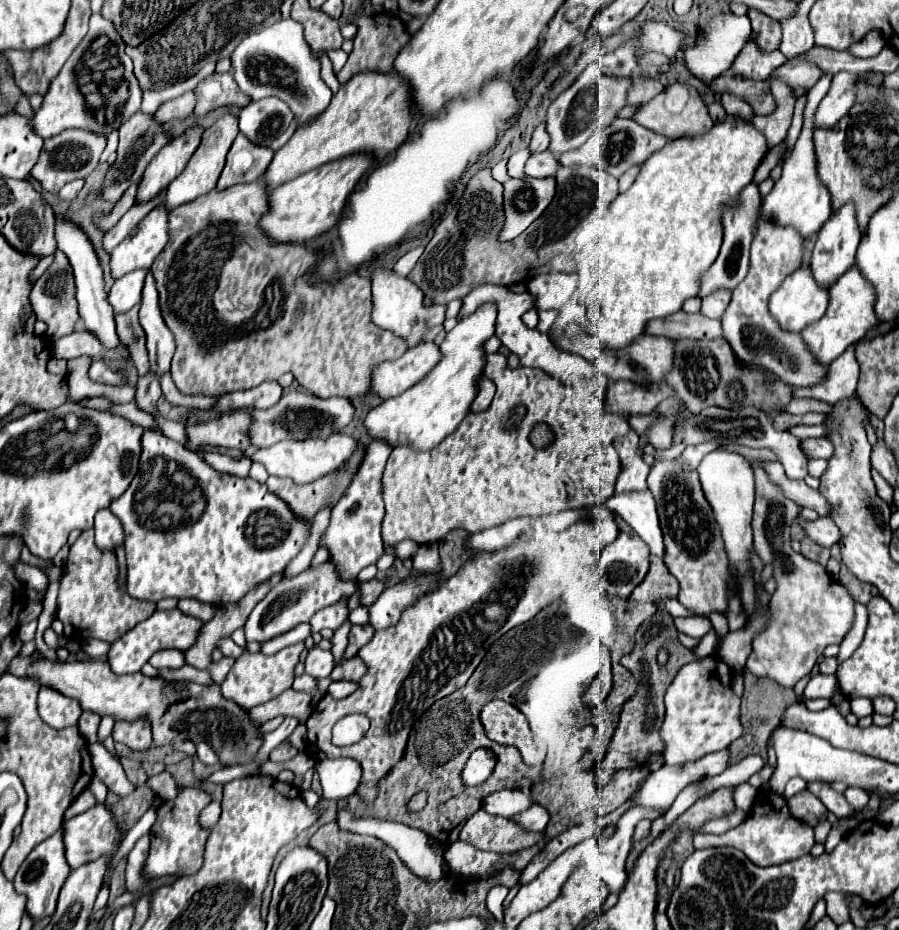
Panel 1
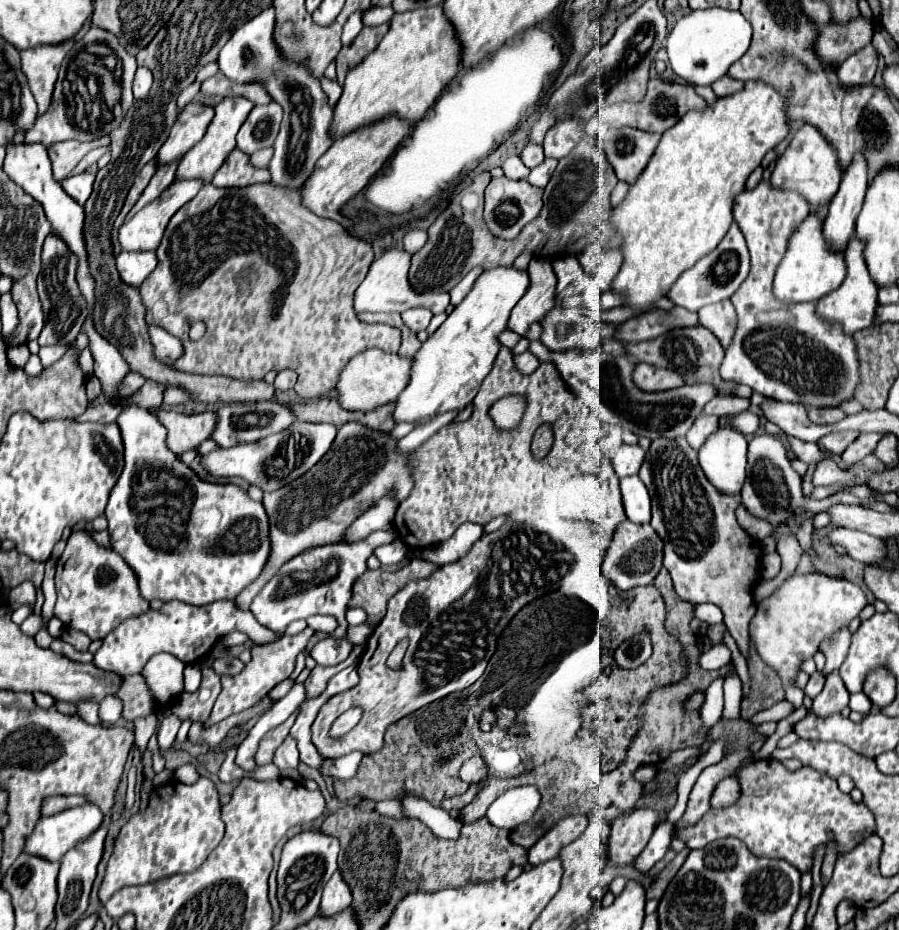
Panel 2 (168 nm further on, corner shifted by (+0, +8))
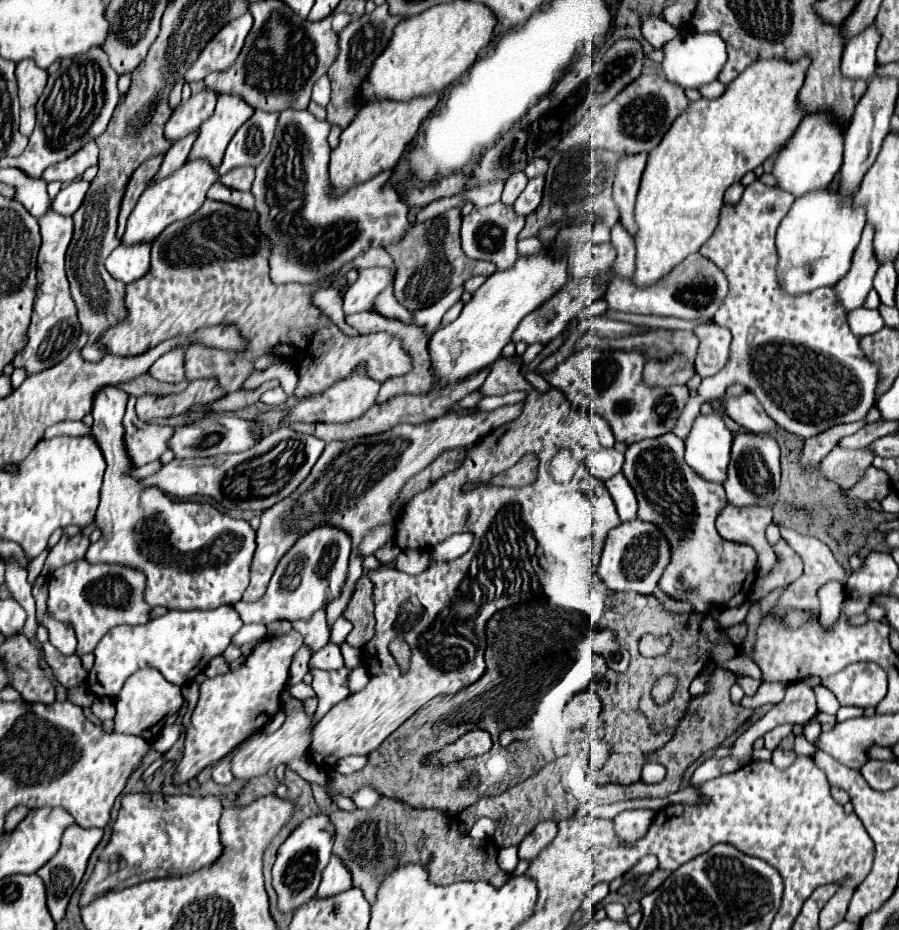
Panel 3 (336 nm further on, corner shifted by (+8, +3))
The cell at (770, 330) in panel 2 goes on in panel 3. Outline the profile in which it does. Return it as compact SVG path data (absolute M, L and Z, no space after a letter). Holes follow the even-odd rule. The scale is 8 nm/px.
M753 181L735 207L723 205L717 231L699 249L725 273L729 283L729 293L713 321L731 331L733 343L725 369L703 379L697 397L685 405L673 429L681 439L687 437L691 421L699 415L697 407L723 395L731 383L747 387L779 429L801 439L815 437L841 423L861 421L875 405L879 367L867 359L859 347L859 337L851 333L847 311L837 301L835 289L789 295L777 281L775 231L793 201L791 193Z

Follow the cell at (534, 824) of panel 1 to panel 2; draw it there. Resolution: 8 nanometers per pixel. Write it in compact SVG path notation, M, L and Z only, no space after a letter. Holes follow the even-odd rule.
M521 786L501 794L487 810L489 822L499 828L513 830L533 818L541 802L541 794L535 786Z

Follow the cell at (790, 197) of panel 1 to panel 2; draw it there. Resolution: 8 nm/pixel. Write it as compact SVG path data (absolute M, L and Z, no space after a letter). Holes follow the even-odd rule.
M805 124L795 134L789 148L777 160L777 166L771 174L771 186L775 190L797 192L799 196L803 196L807 200L807 204L811 208L819 208L819 206L827 206L831 202L831 198L837 194L841 174L843 174L843 170L837 164L833 146L827 144L827 140L819 134L819 130L815 126Z

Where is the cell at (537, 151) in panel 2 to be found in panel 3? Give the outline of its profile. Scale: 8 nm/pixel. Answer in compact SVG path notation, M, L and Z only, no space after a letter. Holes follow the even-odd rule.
M513 173L513 177L509 177L509 181L505 183L505 189L503 189L503 195L501 195L501 203L503 205L513 205L515 199L525 189L525 185L527 185L525 173Z

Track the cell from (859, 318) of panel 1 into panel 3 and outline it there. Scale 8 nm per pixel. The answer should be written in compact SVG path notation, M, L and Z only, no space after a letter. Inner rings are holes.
M867 223L863 229L861 243L855 249L849 273L835 285L837 297L847 311L857 309L865 303L865 297L873 287L873 277L877 269L879 261L873 253L873 225Z

